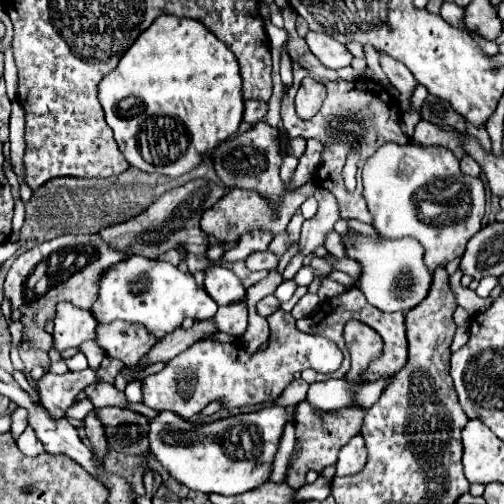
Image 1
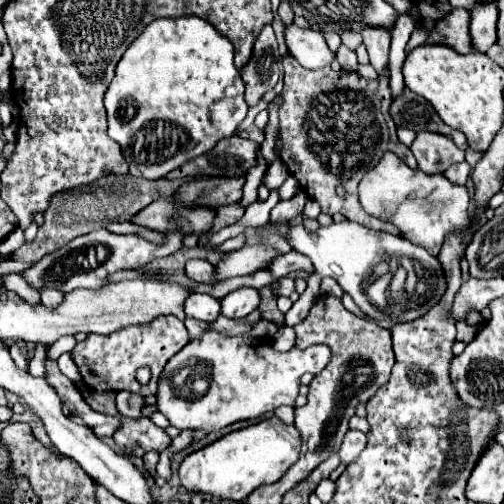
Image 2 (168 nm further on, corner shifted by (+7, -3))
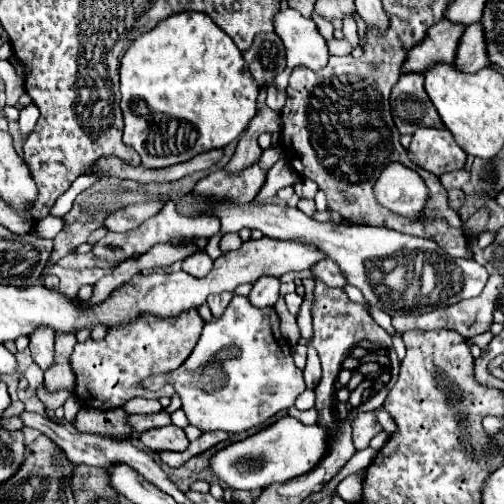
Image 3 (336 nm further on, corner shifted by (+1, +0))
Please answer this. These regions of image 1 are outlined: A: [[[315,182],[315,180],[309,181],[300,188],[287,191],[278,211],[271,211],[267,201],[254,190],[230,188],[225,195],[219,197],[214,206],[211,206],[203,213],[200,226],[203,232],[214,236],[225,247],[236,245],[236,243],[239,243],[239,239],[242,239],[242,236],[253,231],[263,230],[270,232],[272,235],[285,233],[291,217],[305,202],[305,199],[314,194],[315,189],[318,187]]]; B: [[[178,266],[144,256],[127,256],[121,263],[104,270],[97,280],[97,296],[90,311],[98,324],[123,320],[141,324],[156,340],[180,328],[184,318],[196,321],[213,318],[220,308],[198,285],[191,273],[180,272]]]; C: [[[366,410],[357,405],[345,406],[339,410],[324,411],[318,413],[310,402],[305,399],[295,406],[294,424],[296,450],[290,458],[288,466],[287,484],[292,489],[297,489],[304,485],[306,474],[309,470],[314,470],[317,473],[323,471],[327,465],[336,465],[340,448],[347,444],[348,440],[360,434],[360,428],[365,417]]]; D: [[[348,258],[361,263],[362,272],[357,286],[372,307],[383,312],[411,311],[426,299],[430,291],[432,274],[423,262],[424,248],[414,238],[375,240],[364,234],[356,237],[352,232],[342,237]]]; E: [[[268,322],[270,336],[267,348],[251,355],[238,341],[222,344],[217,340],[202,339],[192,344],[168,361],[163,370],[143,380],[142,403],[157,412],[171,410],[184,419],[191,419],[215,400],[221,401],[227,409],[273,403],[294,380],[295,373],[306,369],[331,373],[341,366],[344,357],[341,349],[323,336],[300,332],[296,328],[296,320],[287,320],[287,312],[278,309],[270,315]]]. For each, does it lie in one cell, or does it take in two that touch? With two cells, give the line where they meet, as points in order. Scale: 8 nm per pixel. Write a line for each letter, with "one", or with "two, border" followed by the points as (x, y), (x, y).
A: one
B: one
C: one
D: one
E: one

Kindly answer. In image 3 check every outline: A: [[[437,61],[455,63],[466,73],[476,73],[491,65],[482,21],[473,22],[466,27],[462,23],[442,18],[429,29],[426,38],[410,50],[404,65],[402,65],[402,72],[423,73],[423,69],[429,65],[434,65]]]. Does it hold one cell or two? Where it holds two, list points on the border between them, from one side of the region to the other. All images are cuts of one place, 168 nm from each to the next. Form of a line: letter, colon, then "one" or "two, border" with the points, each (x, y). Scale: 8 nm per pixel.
A: two, border (466, 27), (459, 40), (453, 59), (454, 62)

